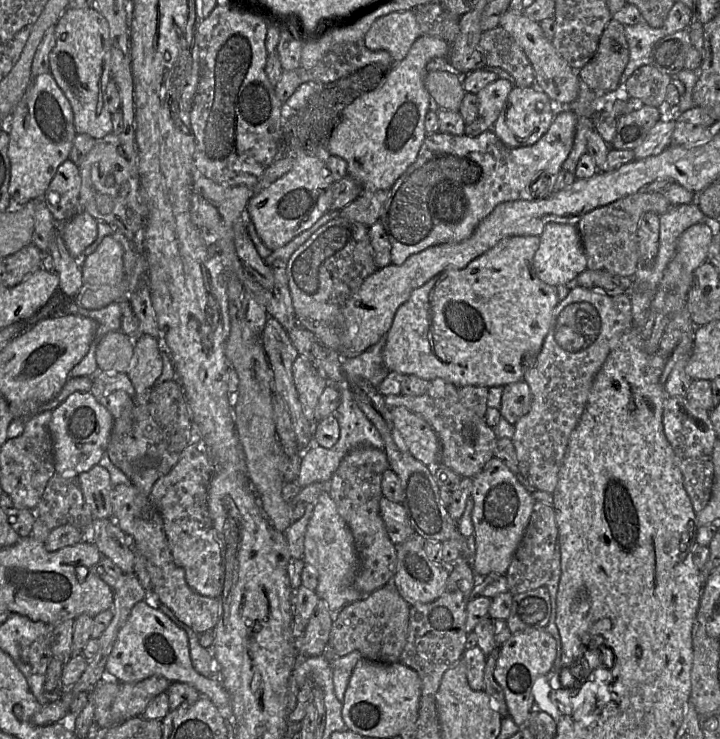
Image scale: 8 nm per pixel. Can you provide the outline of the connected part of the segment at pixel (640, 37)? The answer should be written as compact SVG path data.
M642 19L638 24L624 26L624 35L629 48L629 60L620 78L619 87L641 66L651 64L651 51L657 41L666 36L663 27L652 28Z

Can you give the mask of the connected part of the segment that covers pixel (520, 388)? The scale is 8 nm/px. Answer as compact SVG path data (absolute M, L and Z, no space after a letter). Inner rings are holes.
M525 381L508 384L503 387L500 412L510 424L514 425L531 409L532 396Z

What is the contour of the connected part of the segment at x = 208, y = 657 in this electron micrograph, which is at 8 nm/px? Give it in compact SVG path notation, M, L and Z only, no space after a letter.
M160 603L157 609L165 614L173 623L175 623L175 625L187 634L189 642L189 655L191 665L194 670L206 678L219 681L218 664L213 656L213 644L208 648L202 647L199 643L199 633L196 633L181 622L164 604Z

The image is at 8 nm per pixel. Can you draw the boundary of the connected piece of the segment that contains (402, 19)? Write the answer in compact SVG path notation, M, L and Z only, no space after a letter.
M398 11L377 19L366 33L364 43L369 50L387 51L394 62L401 62L421 36L414 11Z

